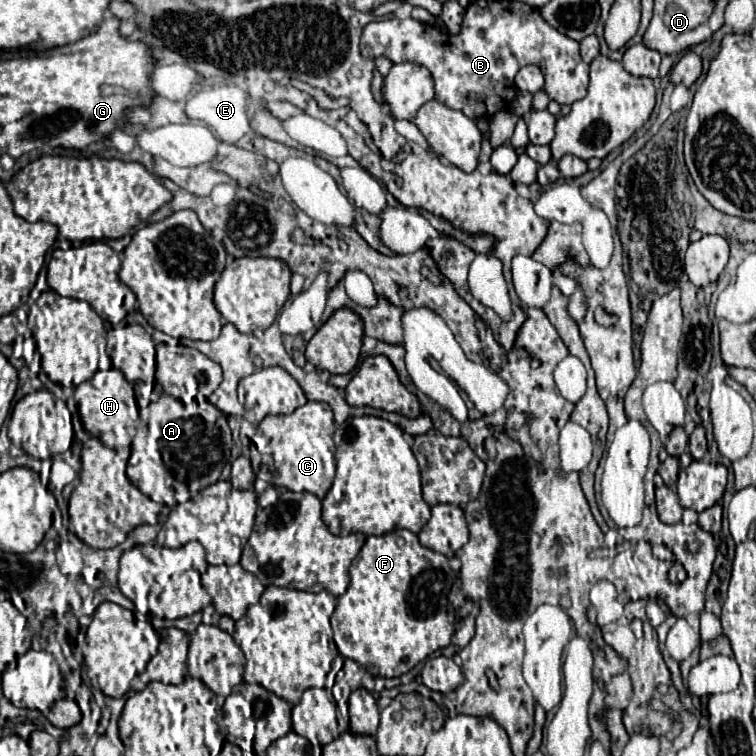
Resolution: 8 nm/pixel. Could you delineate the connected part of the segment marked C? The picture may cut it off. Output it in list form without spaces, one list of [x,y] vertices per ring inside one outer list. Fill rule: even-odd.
[[[307,402],[289,416],[267,416],[257,426],[257,434],[267,438],[267,446],[255,446],[257,456],[253,456],[253,472],[257,478],[273,486],[283,486],[293,492],[311,492],[323,498],[335,478],[335,458],[333,458],[333,432],[335,420],[329,404]]]

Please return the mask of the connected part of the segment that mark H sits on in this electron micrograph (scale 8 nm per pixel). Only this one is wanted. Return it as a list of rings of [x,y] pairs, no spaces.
[[[113,368],[107,372],[95,372],[91,380],[79,384],[73,397],[77,412],[81,414],[83,426],[90,438],[99,438],[111,450],[129,448],[130,457],[131,443],[137,432],[141,414],[141,408],[136,403],[133,384],[125,380],[125,376],[119,370]]]

